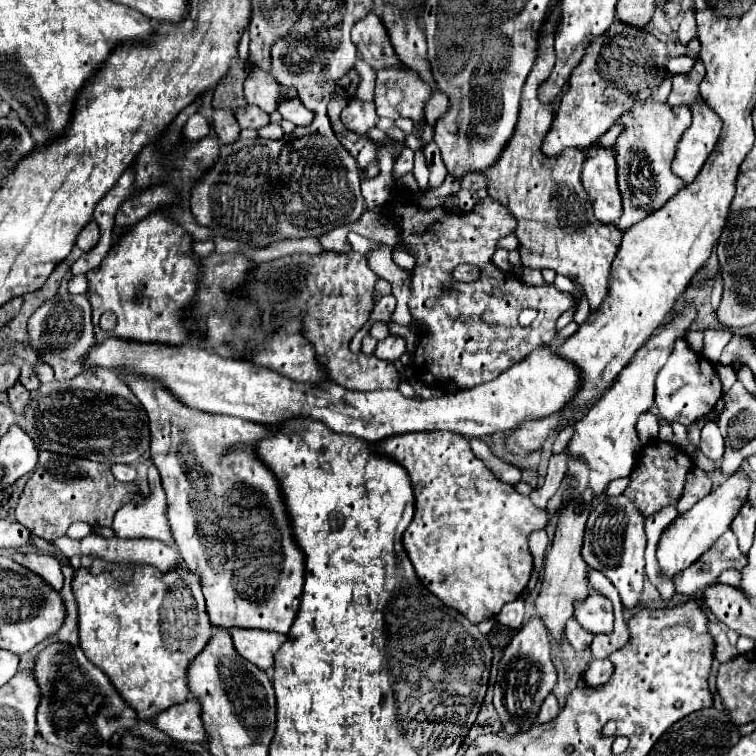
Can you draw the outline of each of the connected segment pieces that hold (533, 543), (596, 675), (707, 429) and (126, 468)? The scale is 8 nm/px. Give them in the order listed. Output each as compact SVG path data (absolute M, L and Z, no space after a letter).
M545 529L535 531L535 533L529 537L529 549L531 549L531 553L533 553L533 559L535 559L535 569L537 569L539 573L541 573L541 569L543 569L543 557L545 557L547 543L549 543L549 537L547 537Z
M605 659L605 661L591 661L589 669L585 671L587 685L589 687L597 687L597 685L607 683L611 679L611 675L613 675L613 669L615 669L615 665L609 659Z
M709 421L703 427L699 447L713 461L719 461L723 457L723 437L721 437L721 431L717 429L717 423L715 421Z
M113 465L113 475L119 481L135 481L137 479L137 471L131 465Z

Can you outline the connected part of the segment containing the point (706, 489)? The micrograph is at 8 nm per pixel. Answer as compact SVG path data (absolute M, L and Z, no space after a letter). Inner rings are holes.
M691 469L689 477L687 477L687 485L685 485L685 493L681 497L681 501L677 503L677 509L689 509L691 505L695 505L703 495L709 495L713 489L711 479L707 477L707 473L703 473L701 469Z

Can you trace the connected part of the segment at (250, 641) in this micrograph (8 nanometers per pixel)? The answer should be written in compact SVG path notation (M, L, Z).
M231 629L229 635L233 639L235 651L263 671L273 665L275 651L287 641L287 635L283 633L261 629Z

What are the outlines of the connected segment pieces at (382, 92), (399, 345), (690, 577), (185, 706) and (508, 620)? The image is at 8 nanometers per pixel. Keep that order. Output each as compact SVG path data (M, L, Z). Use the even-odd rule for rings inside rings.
M397 69L377 71L375 105L377 115L397 121L411 119L413 133L421 135L425 127L425 103L431 97L429 85L417 79L417 73L397 73Z
M385 337L383 341L377 343L375 357L385 359L385 361L397 361L405 353L405 339L403 337Z
M729 531L719 537L713 547L699 557L697 563L693 563L681 577L677 577L675 587L681 595L699 595L705 585L713 585L717 577L725 569L737 569L741 571L747 565L747 557L737 547L737 537Z
M195 697L157 715L155 725L159 725L159 729L165 729L165 733L169 733L169 737L177 741L199 743L203 747L207 747L209 743L209 735L201 721L201 703Z
M519 597L501 609L501 613L497 615L497 621L511 629L519 629L523 623L523 613L525 613L525 605L523 605L523 599Z

